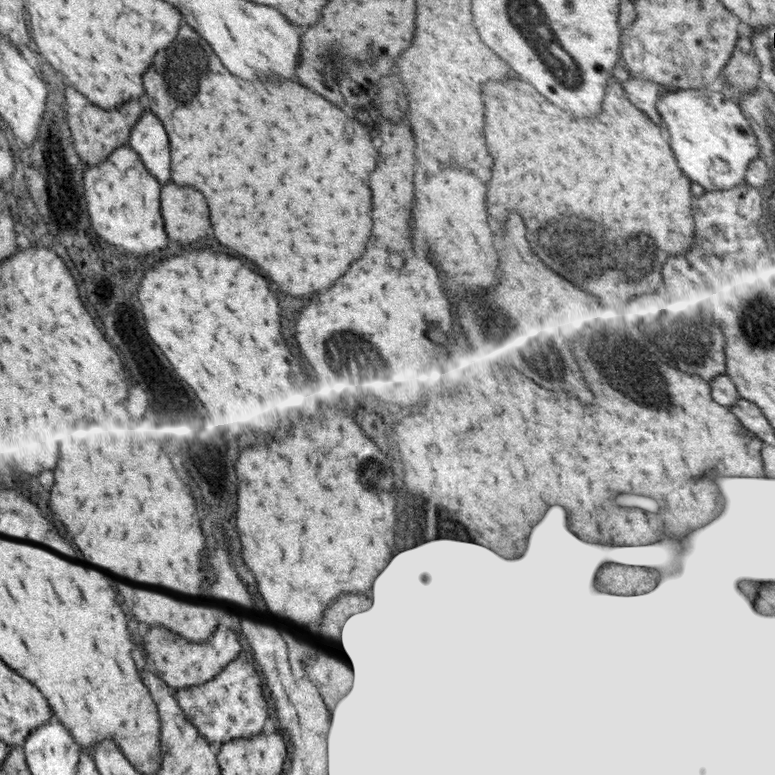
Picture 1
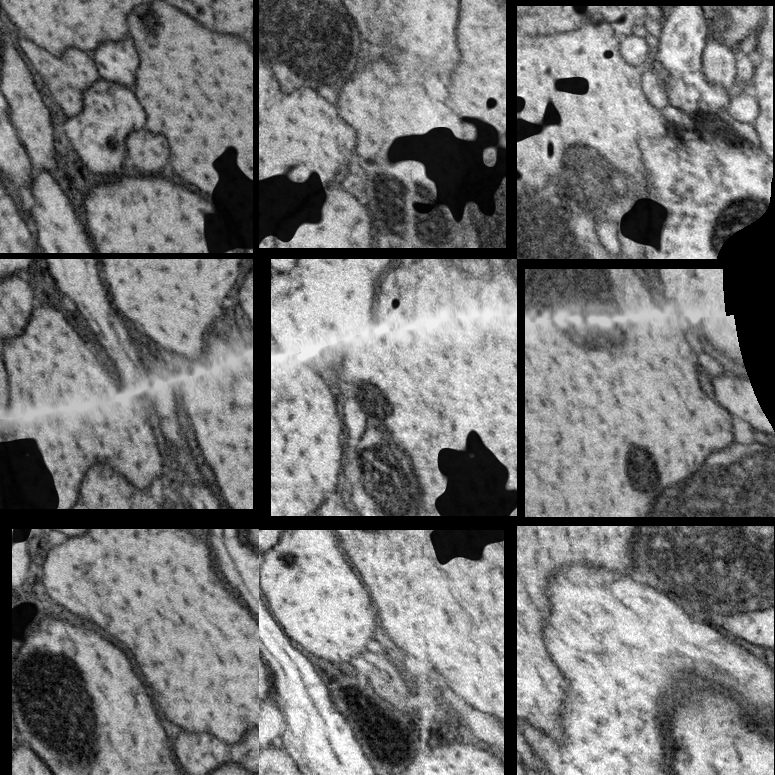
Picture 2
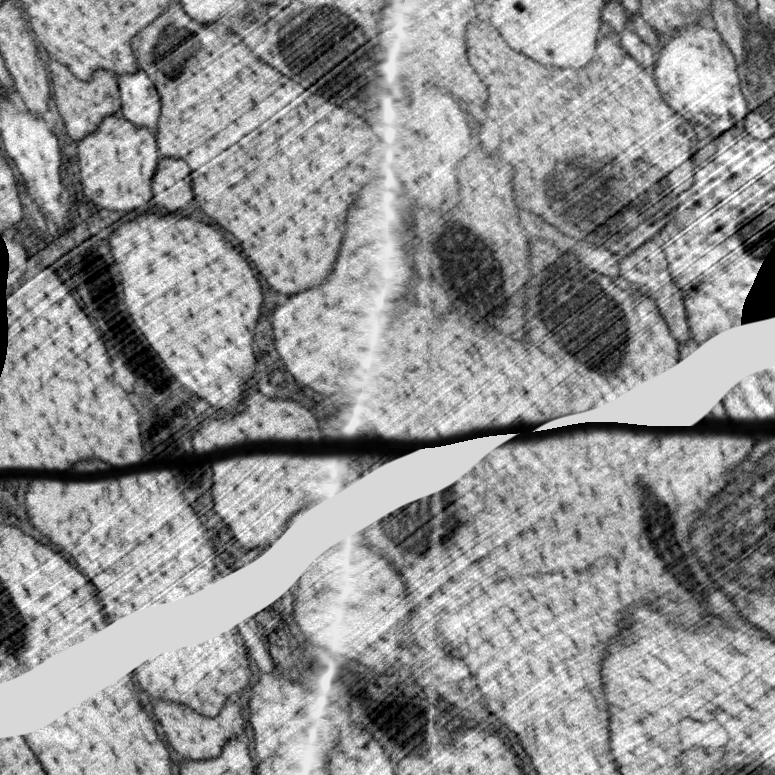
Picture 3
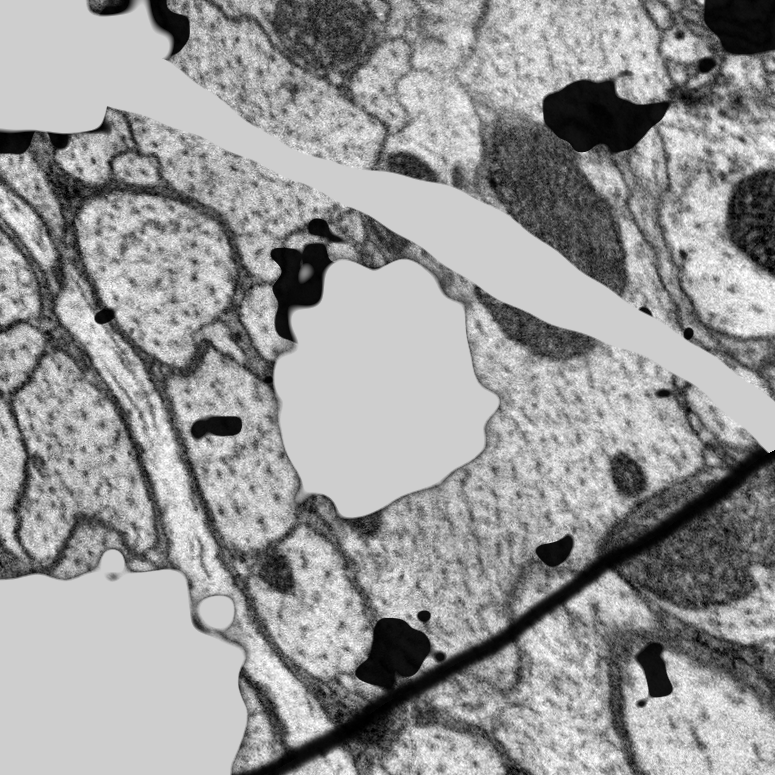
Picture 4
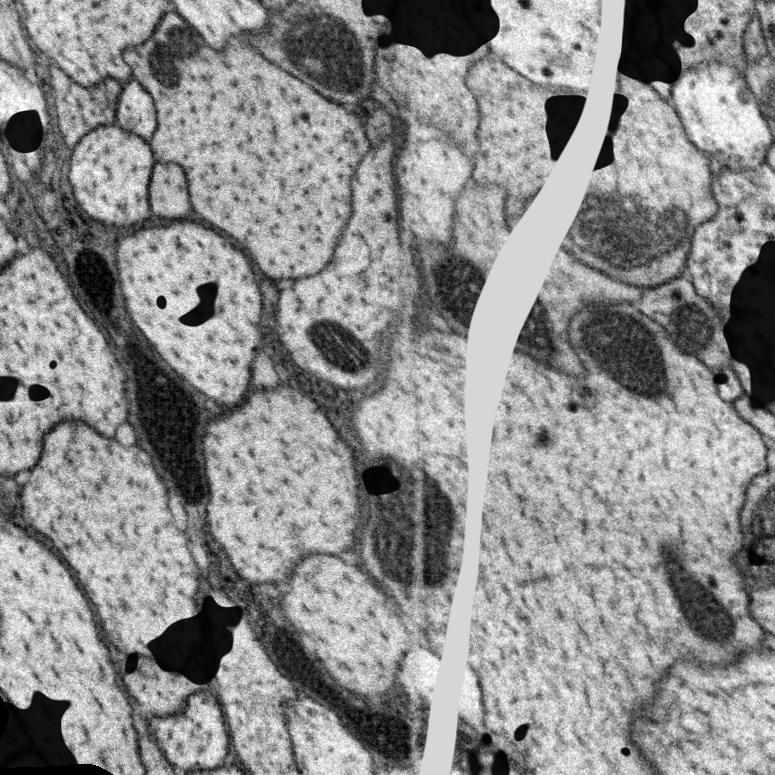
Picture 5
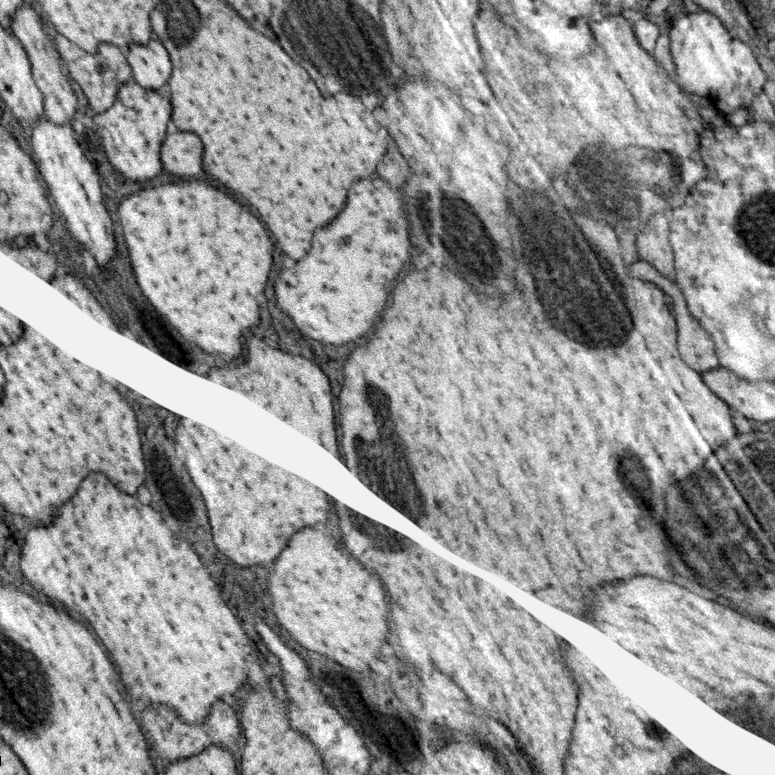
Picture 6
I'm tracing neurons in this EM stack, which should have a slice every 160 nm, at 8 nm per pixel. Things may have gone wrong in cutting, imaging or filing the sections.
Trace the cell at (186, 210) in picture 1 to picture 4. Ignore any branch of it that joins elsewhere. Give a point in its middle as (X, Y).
(140, 172)

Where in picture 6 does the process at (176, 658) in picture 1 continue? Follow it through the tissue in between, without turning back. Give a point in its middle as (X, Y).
(175, 741)

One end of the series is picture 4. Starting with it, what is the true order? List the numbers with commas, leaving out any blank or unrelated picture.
4, 2, 6, 3, 5, 1

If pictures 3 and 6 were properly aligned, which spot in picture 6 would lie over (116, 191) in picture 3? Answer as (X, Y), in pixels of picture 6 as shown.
(137, 176)

